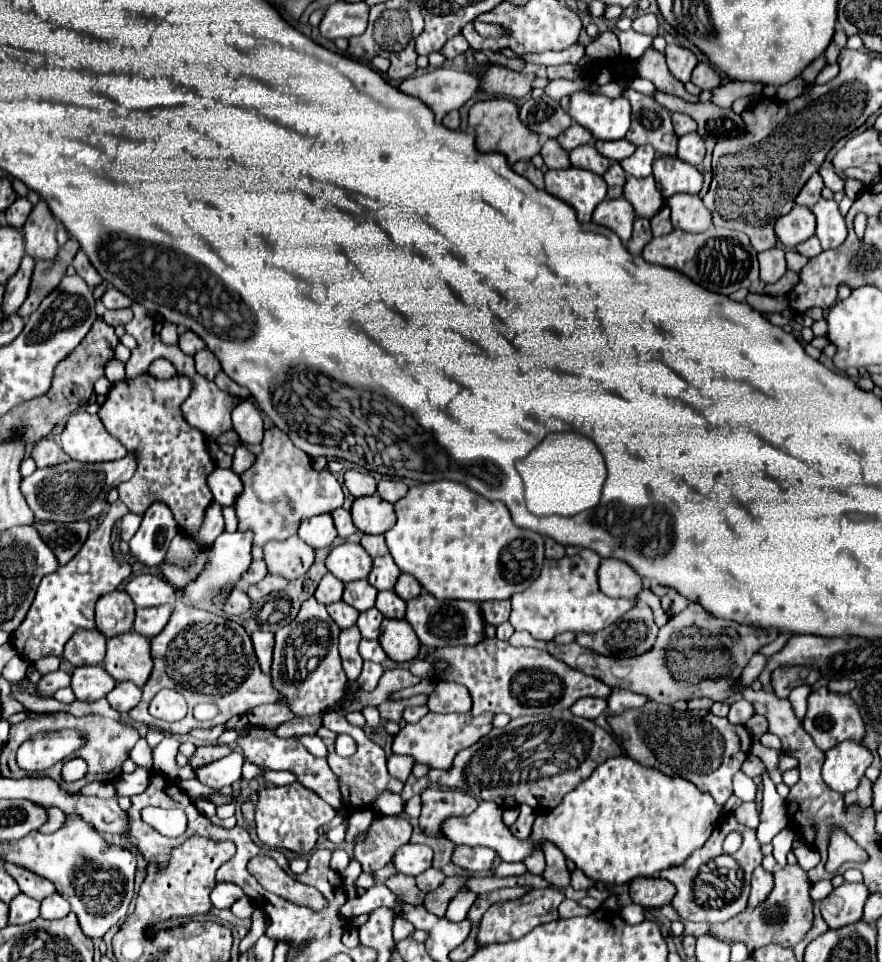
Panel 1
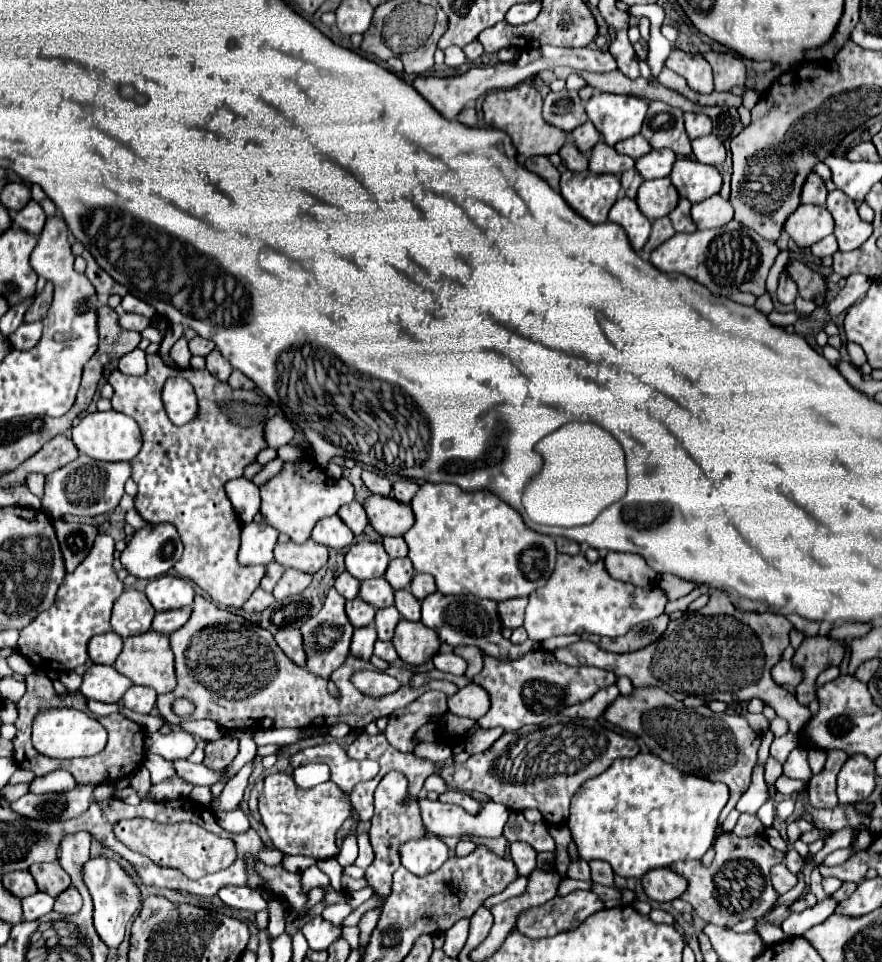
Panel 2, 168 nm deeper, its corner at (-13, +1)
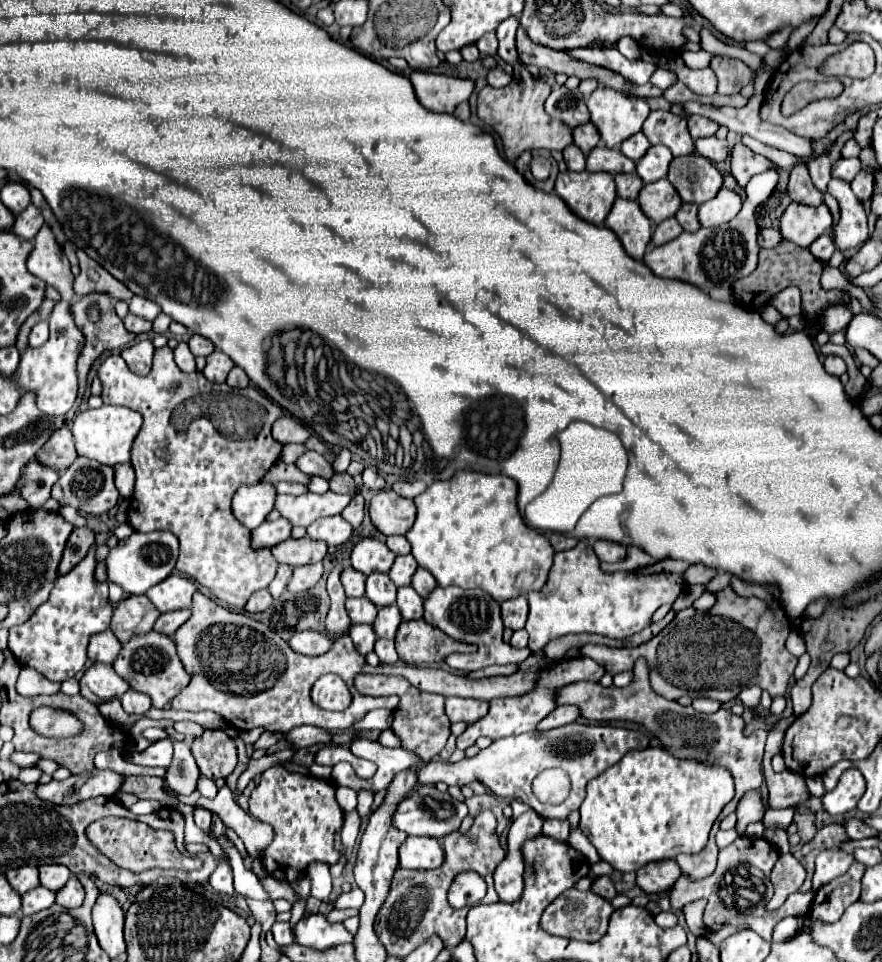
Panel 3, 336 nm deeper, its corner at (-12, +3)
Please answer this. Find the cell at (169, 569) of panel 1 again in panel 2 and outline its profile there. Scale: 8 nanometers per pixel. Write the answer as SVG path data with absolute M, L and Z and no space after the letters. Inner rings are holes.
M148 355L148 371L144 375L128 377L120 371L114 371L108 377L108 383L114 387L112 409L136 419L142 431L142 449L132 459L132 479L138 485L138 495L134 497L138 513L148 523L170 521L178 527L178 533L184 543L184 555L174 565L174 570L179 576L190 579L194 585L206 591L214 603L220 603L222 607L240 609L244 601L252 595L252 591L260 585L260 579L264 577L264 565L242 567L236 561L240 543L240 523L232 509L232 503L228 503L224 483L228 479L240 477L242 469L256 459L256 453L262 447L266 447L266 443L262 437L262 421L242 427L230 421L228 413L224 411L224 405L240 401L256 405L258 409L262 409L260 413L264 415L264 421L270 409L272 415L276 415L276 405L270 405L270 401L266 401L266 397L262 397L262 393L258 391L234 391L228 383L216 379L206 369L196 371L168 367L158 355ZM174 375L188 379L198 395L200 409L206 399L206 403L214 405L216 415L212 415L208 409L208 419L200 411L194 421L182 427L170 423L160 393L166 379ZM196 421L202 429L206 429L206 435L200 435L200 439L204 441L196 441Z

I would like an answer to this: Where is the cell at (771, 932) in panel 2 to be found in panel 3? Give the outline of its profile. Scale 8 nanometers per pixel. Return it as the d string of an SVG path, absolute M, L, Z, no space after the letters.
M739 837L731 845L719 851L719 861L717 869L711 877L701 879L701 881L689 881L685 875L677 879L673 885L673 891L669 893L671 907L673 911L683 911L687 903L707 899L705 913L703 913L703 923L709 931L719 931L723 925L747 925L751 931L759 933L765 941L771 941L773 927L785 919L785 917L799 917L805 915L807 909L813 903L813 891L807 893L793 893L783 907L769 911L767 903L771 899L771 881L769 873L779 859L777 849L765 841L765 839L749 839L749 837Z

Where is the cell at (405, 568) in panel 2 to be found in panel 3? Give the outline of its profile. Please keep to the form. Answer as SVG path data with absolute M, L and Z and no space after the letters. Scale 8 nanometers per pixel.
M403 555L403 557L397 557L393 567L389 569L389 577L391 581L397 585L397 587L403 587L403 585L409 585L411 583L411 577L413 573L417 571L417 561L413 555Z

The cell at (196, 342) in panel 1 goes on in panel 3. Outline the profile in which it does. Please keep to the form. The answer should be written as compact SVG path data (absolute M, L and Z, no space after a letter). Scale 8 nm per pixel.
M193 335L193 337L189 339L189 349L191 349L191 353L193 353L195 357L197 357L197 355L207 357L207 355L211 355L211 353L215 351L213 343L211 343L209 339L201 337L201 335Z

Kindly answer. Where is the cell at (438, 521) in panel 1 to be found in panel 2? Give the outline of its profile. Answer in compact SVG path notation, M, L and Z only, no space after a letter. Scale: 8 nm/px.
M425 482L424 485L420 487L420 491L416 493L416 497L412 499L410 507L412 507L412 511L414 511L416 523L414 523L414 525L406 531L406 535L404 535L404 541L408 543L408 549L410 549L410 551L408 551L408 557L410 557L410 561L412 561L412 565L414 565L414 569L416 569L418 573L428 573L428 575L432 575L432 577L436 579L436 587L438 587L438 591L444 593L444 595L468 593L468 595L486 597L486 599L492 599L492 601L506 601L506 599L514 599L514 597L528 597L534 589L542 587L542 585L548 581L548 577L552 575L552 569L554 569L554 563L556 563L556 545L554 539L552 539L550 535L540 535L540 533L528 529L526 523L522 521L520 513L518 513L514 507L510 507L508 503L504 503L502 499L498 499L496 495L492 495L492 493L488 493L488 491L462 491L460 487L450 485L450 483Z

